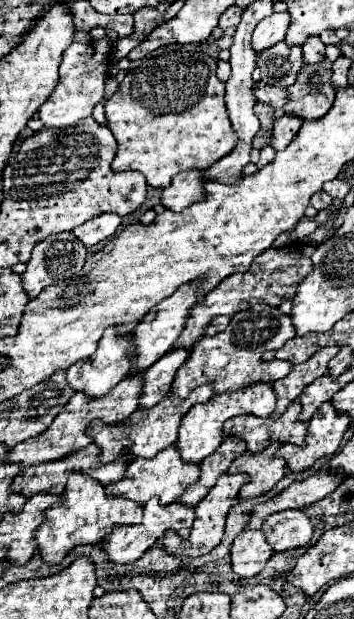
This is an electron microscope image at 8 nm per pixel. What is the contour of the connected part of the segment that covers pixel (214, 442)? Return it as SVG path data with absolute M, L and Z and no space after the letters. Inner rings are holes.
M252 384L238 392L226 392L226 394L214 396L206 404L192 406L180 424L180 434L178 434L178 442L176 442L180 458L184 462L200 464L204 458L212 456L212 452L216 452L216 448L222 444L222 424L228 418L234 418L238 414L252 414L258 418L268 418L272 414L274 406L276 406L276 394L270 384L256 384L256 386Z

